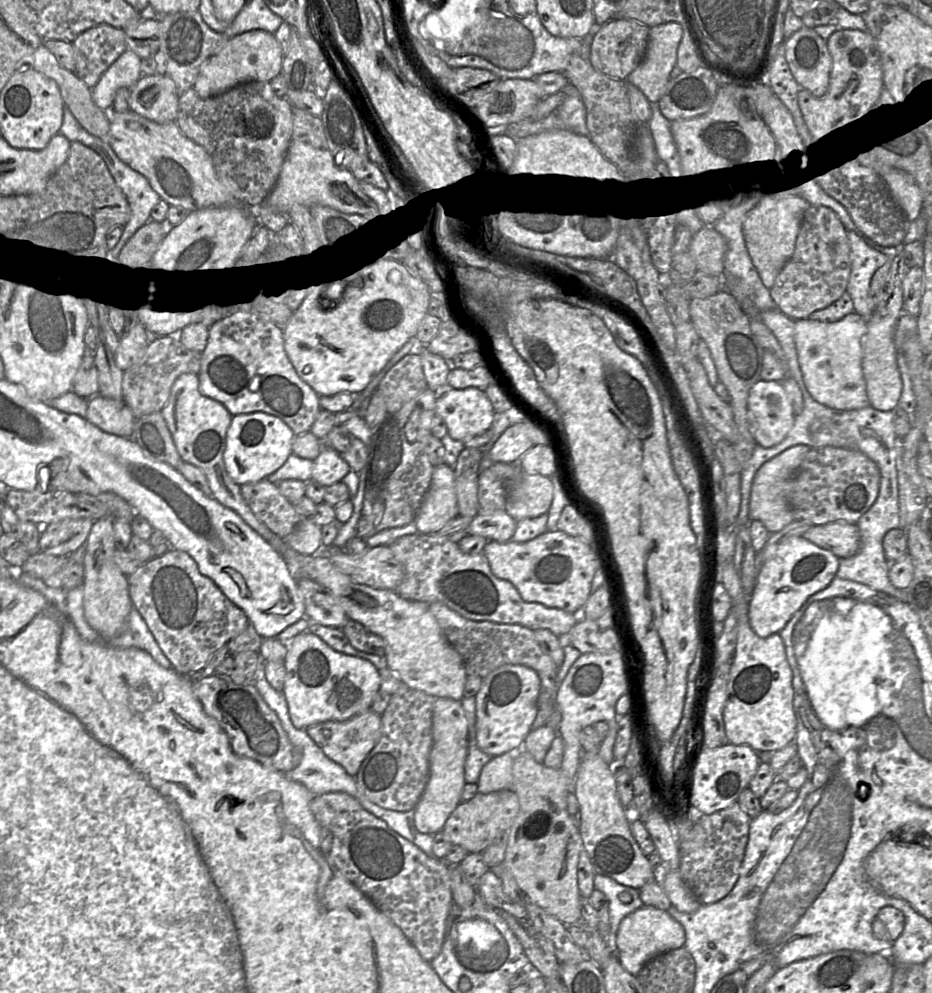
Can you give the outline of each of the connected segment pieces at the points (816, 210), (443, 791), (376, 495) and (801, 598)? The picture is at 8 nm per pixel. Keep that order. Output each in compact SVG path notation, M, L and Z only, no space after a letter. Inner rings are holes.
M810 207L803 218L794 253L777 275L770 295L776 307L793 320L807 319L846 291L851 272L847 230L830 208Z
M437 698L432 718L433 745L429 758L429 779L426 789L414 809L415 826L420 833L441 832L451 814L460 804L465 787L465 763L468 756L468 720L462 702Z
M426 388L420 395L406 402L398 411L387 414L372 430L369 456L366 461L366 484L363 506L356 525L355 537L367 539L376 533L415 522L415 517L429 490L434 467L429 461L422 441L409 443L405 425L411 413L419 407L418 429L430 430L435 416L438 394Z
M802 536L782 540L778 549L762 566L752 594L749 597L748 621L753 632L760 638L767 638L786 626L793 614L813 594L826 588L836 577L840 559L828 550L818 547Z

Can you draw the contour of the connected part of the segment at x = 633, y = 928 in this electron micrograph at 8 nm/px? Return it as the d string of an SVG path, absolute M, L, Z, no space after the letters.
M643 905L621 921L616 939L617 957L621 965L627 972L637 977L647 962L657 955L683 948L685 931L683 926L669 915L668 911Z

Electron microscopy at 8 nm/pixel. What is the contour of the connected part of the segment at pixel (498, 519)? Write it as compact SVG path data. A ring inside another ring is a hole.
M506 510L481 511L473 518L467 528L467 533L471 535L479 535L488 541L507 542L511 540L515 533L517 521L511 517Z

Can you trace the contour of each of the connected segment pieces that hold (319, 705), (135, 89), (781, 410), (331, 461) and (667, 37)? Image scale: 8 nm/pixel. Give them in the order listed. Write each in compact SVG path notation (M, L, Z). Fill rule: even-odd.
M309 631L295 636L287 652L283 693L296 729L326 721L346 721L371 709L381 686L380 671L374 664L335 651Z
M142 75L130 88L128 110L158 123L176 122L179 98L170 78Z
M757 381L747 401L752 435L756 444L770 448L782 442L794 425L788 396L779 381Z
M323 446L318 457L313 461L311 480L324 487L338 483L351 471L348 463L332 448Z
M675 22L649 28L644 57L624 80L636 86L649 102L656 103L665 93L681 38L682 28Z

